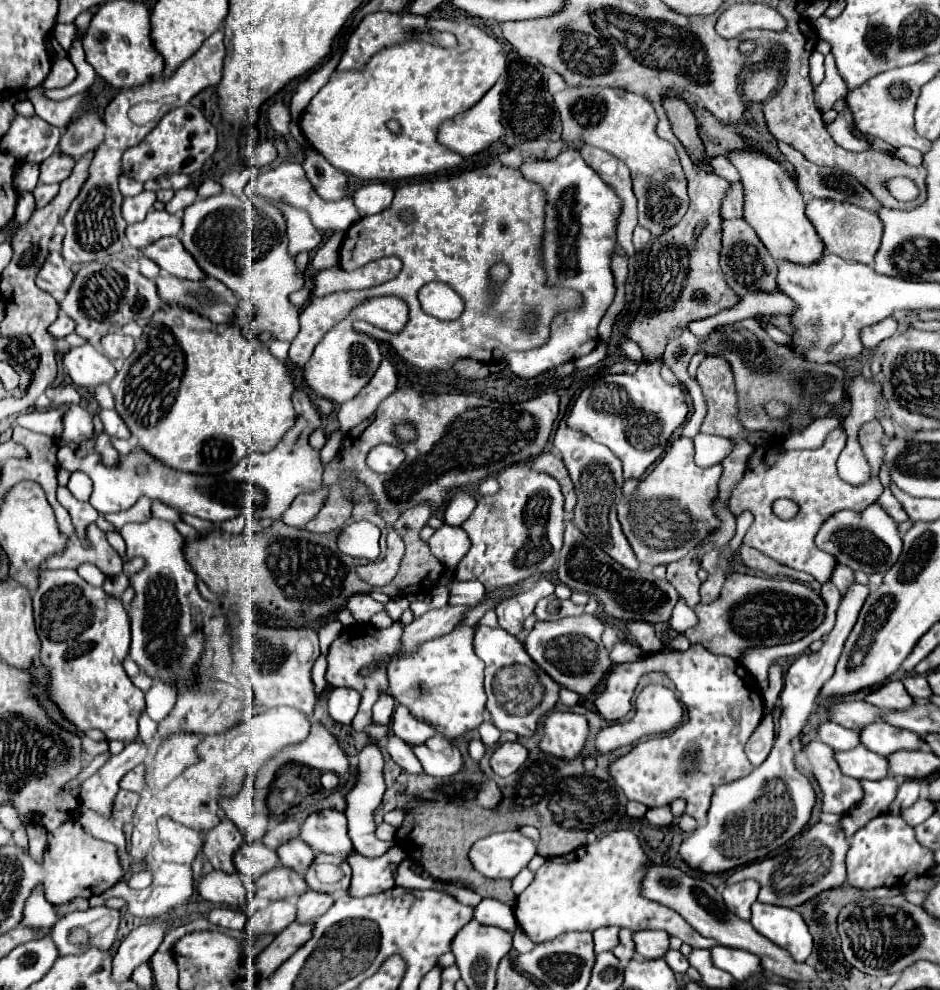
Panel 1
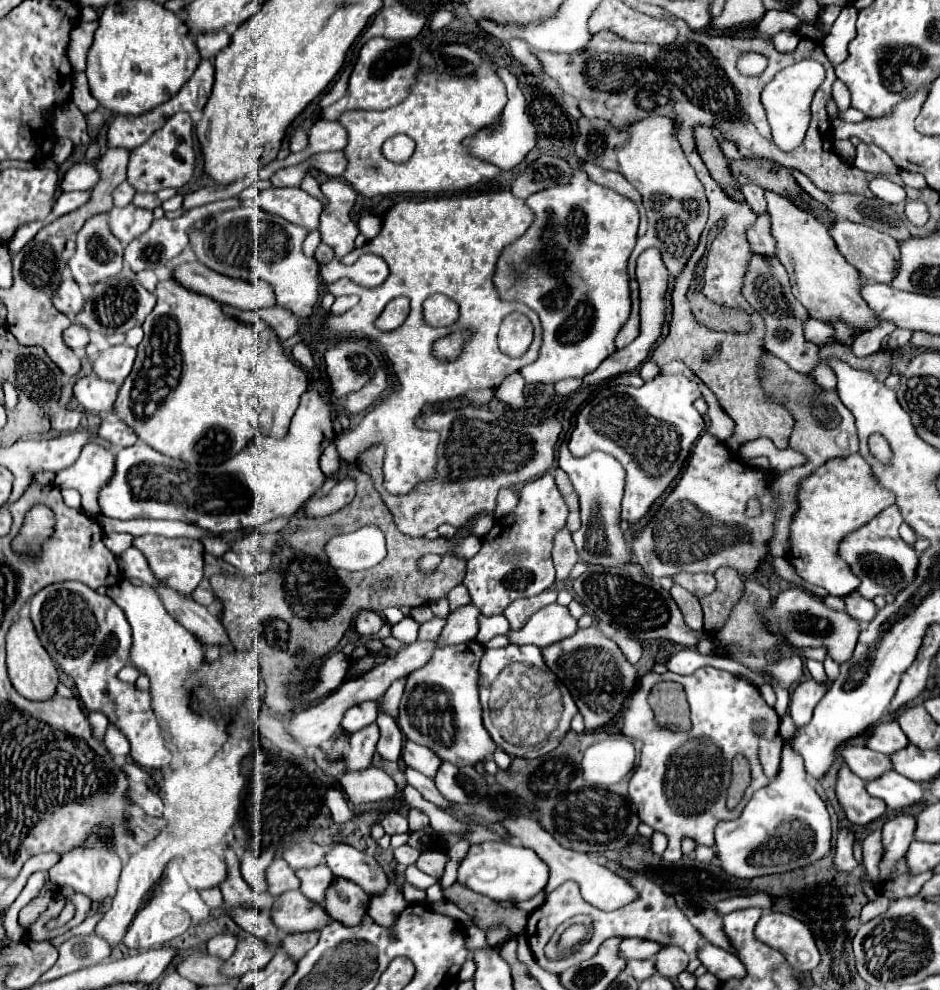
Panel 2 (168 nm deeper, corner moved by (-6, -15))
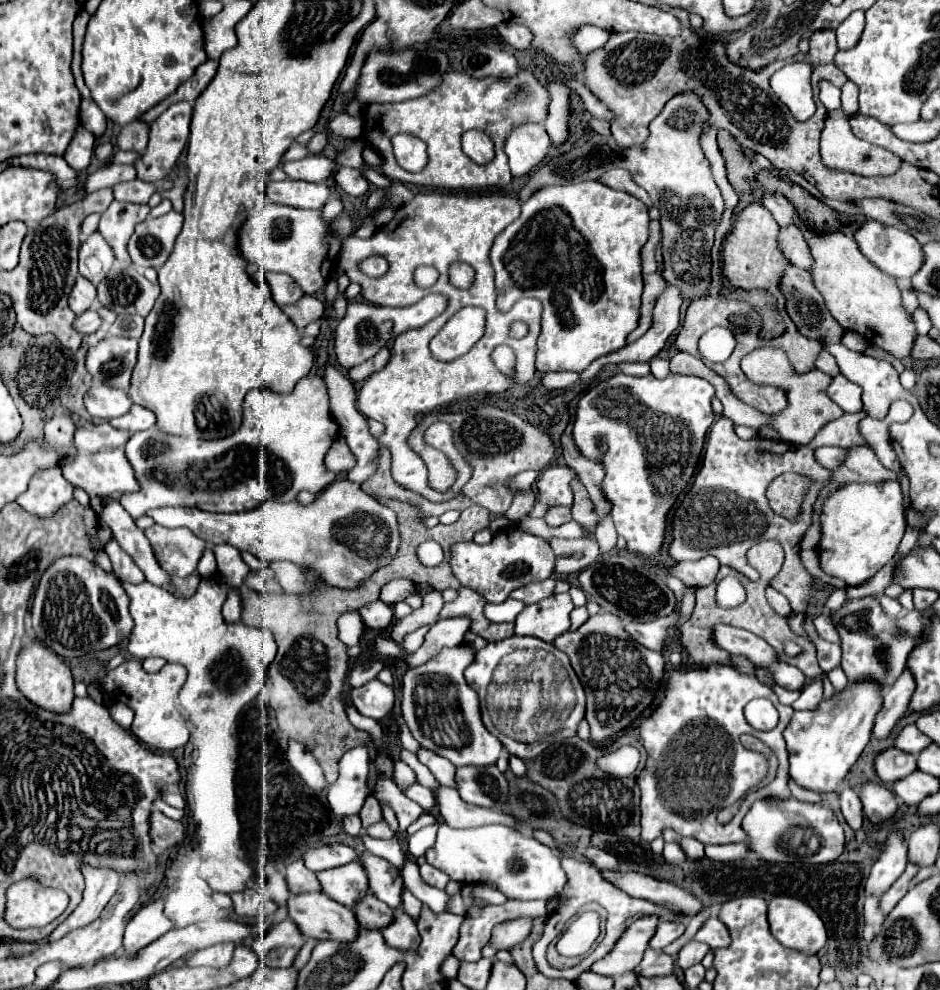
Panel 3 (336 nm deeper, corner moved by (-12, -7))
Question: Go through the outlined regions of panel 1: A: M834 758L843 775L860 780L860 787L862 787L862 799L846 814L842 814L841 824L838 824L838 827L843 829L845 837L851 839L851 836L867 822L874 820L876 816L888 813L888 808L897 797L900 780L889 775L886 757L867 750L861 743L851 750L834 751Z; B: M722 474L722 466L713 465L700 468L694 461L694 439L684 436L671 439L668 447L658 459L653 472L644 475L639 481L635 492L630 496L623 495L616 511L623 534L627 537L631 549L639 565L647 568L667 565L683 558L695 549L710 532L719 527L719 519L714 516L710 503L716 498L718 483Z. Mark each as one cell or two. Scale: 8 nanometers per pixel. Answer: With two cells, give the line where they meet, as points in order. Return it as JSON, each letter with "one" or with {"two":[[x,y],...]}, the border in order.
{"A":{"two":[[889,776],[874,780],[859,779]]},"B":"one"}

